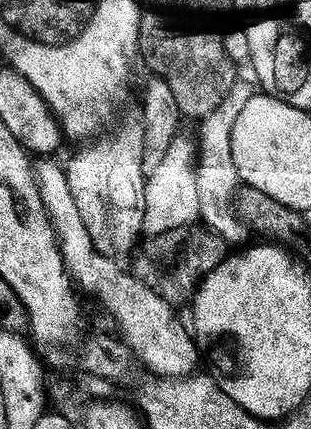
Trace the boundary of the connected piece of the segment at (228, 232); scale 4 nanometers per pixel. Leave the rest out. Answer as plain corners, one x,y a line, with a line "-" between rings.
244,78
237,79
230,88
218,108
201,119
200,142
197,143
197,164
195,166
195,184
198,189
199,219
209,230
222,236
224,242
230,246
240,246
250,228
236,217
235,197
240,187
240,177
234,165
233,149
230,146
230,136
233,134
234,123
238,120
239,113
245,108
246,103
256,93
255,85

